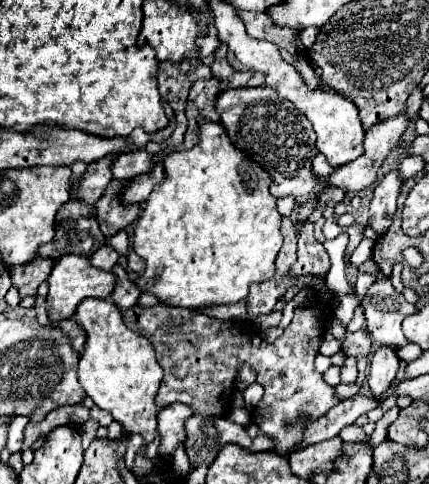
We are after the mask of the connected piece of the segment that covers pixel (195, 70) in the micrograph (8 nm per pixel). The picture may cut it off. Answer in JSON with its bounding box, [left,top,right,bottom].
[145,58,211,154]

